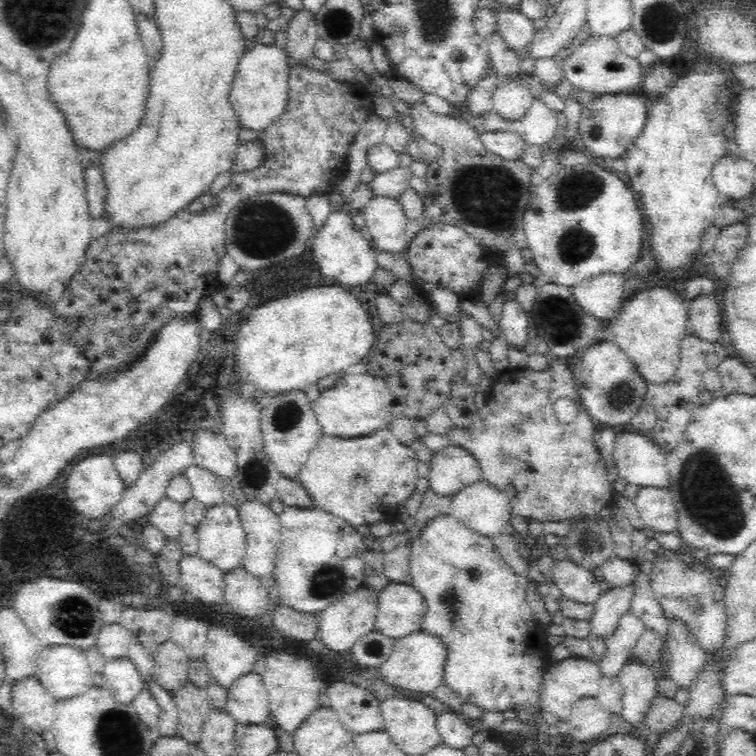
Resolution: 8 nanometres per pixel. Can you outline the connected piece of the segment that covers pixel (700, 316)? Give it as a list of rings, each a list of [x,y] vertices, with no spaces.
[[[698,295],[687,304],[689,332],[706,342],[721,342],[722,316],[724,309],[712,295]]]

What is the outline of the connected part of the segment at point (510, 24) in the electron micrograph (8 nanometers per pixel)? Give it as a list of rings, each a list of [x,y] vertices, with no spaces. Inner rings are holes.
[[[501,7],[497,12],[496,32],[506,44],[519,50],[531,42],[534,36],[532,21],[514,8]]]

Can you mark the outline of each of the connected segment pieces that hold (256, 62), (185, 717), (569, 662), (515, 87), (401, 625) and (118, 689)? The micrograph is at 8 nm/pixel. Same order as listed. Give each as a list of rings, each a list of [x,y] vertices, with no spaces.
[[[258,42],[254,48],[246,48],[238,58],[232,74],[230,88],[226,92],[226,101],[236,117],[240,129],[252,130],[255,133],[266,128],[285,108],[286,74],[289,69],[284,63],[284,49],[273,44]]]
[[[188,681],[181,689],[171,693],[176,705],[179,734],[186,743],[196,747],[202,725],[212,710],[206,688]]]
[[[578,656],[557,661],[545,672],[542,704],[549,714],[567,721],[578,699],[598,694],[600,679],[594,661]]]
[[[518,78],[500,80],[490,96],[495,113],[508,120],[522,118],[535,97],[526,84],[519,83]]]
[[[388,582],[377,591],[374,612],[372,631],[396,640],[418,631],[424,605],[409,584]]]
[[[127,657],[106,662],[98,675],[99,685],[107,688],[120,702],[132,702],[146,684],[134,663]]]

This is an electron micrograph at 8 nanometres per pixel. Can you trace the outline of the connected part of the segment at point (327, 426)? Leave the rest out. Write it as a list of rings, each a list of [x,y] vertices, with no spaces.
[[[368,372],[364,374],[348,374],[340,378],[332,388],[326,388],[320,392],[313,392],[311,395],[311,409],[314,411],[318,424],[322,429],[322,434],[331,437],[354,438],[362,435],[369,435],[379,428],[386,427],[392,412],[389,405],[391,404],[391,392],[386,382],[379,377],[374,377]]]

